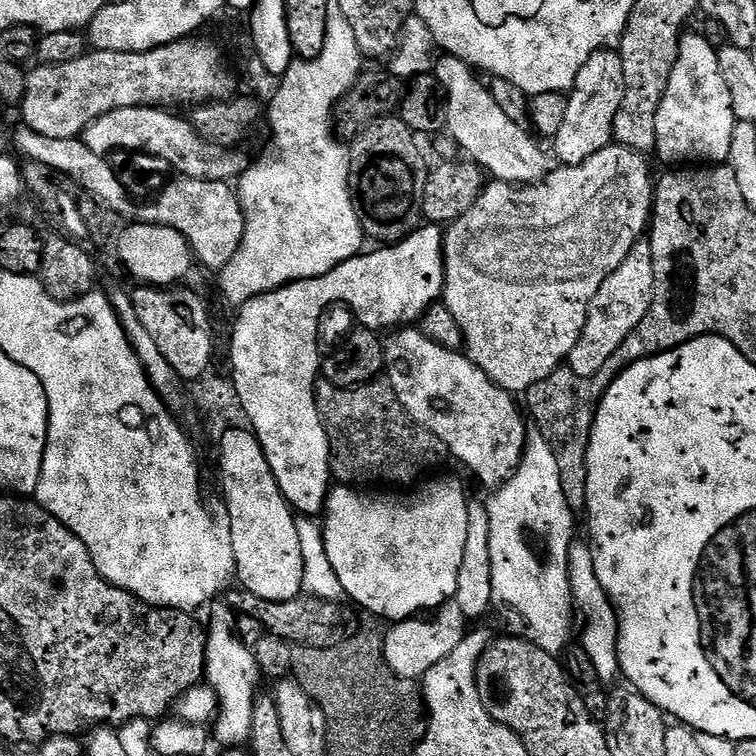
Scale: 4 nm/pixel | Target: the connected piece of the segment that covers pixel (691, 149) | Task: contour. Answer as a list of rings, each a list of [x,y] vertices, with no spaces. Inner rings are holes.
[[[689,31],[680,39],[678,62],[674,62],[674,74],[670,74],[668,89],[656,117],[658,138],[655,155],[661,156],[668,166],[684,166],[689,162],[700,166],[716,166],[727,161],[730,154],[730,138],[734,134],[737,118],[730,102],[730,86],[726,86],[722,70],[718,70],[718,50],[710,46],[710,42],[706,42],[706,38],[699,31]]]

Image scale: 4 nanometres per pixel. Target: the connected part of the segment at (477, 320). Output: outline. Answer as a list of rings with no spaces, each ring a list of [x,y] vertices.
[[[611,143],[607,148],[598,150],[590,158],[586,158],[581,164],[565,164],[556,166],[549,171],[544,179],[539,180],[537,184],[527,186],[517,186],[515,184],[501,184],[499,182],[485,183],[482,194],[458,218],[454,223],[447,225],[444,232],[444,295],[442,302],[454,314],[454,319],[458,321],[458,326],[462,326],[464,335],[463,351],[468,359],[478,366],[499,388],[505,388],[513,394],[527,393],[534,382],[542,382],[546,374],[554,374],[556,368],[561,367],[567,361],[570,350],[578,342],[582,330],[586,326],[588,317],[588,307],[598,294],[602,282],[626,262],[626,254],[636,245],[637,240],[641,239],[649,231],[652,218],[652,201],[654,199],[654,175],[652,168],[648,165],[649,157],[642,152],[635,152],[626,146],[618,143]]]

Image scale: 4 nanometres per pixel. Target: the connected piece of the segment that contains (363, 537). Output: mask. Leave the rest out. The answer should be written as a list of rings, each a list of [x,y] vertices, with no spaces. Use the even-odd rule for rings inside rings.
[[[429,479],[427,483],[428,485],[425,488],[417,487],[415,490],[417,492],[412,492],[409,496],[367,496],[364,492],[356,492],[356,491],[364,491],[357,490],[352,486],[336,486],[331,489],[328,493],[328,498],[324,506],[324,511],[322,513],[322,531],[324,534],[324,545],[326,546],[326,558],[330,558],[330,566],[334,570],[334,574],[338,574],[338,582],[342,582],[342,586],[344,587],[345,597],[350,601],[353,600],[356,604],[361,604],[362,607],[365,608],[368,612],[373,612],[376,616],[385,616],[388,619],[388,622],[395,622],[397,620],[407,620],[409,618],[415,617],[417,614],[424,614],[424,612],[429,608],[429,610],[435,610],[440,607],[441,604],[449,603],[456,595],[456,587],[458,586],[458,570],[462,566],[462,550],[466,550],[466,522],[468,521],[468,505],[470,503],[470,497],[464,493],[464,484],[460,480],[432,480]]]

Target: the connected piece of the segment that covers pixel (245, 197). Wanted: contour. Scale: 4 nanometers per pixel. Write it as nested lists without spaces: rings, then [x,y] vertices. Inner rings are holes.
[[[342,6],[332,7],[332,20],[328,23],[326,46],[313,60],[294,59],[284,76],[279,77],[276,93],[272,96],[272,109],[267,109],[266,124],[272,127],[272,145],[260,161],[253,163],[238,178],[240,205],[244,208],[246,230],[238,254],[230,258],[225,268],[219,269],[220,293],[229,305],[239,306],[250,298],[273,292],[295,280],[313,280],[342,262],[361,255],[366,237],[356,207],[352,205],[352,190],[348,186],[349,149],[339,144],[334,135],[334,109],[336,104],[354,86],[362,71],[360,47],[354,38],[354,29],[346,22]]]

